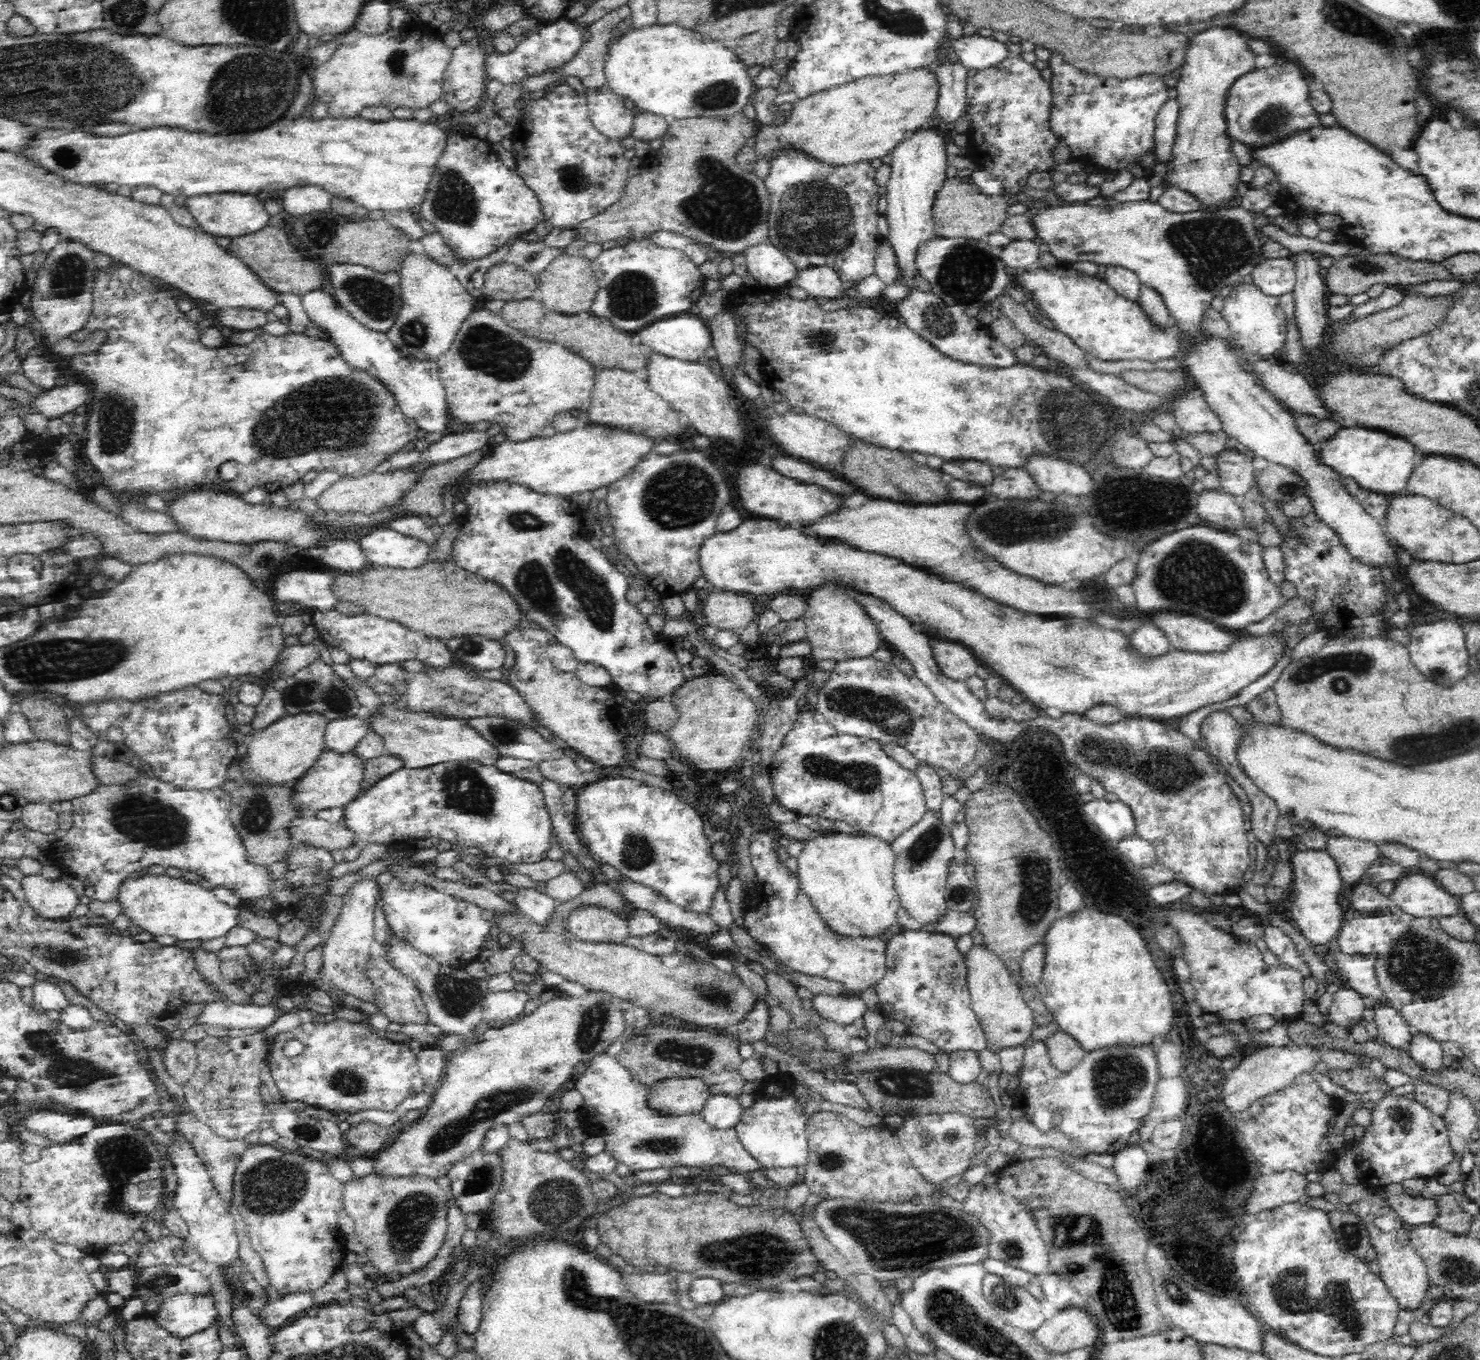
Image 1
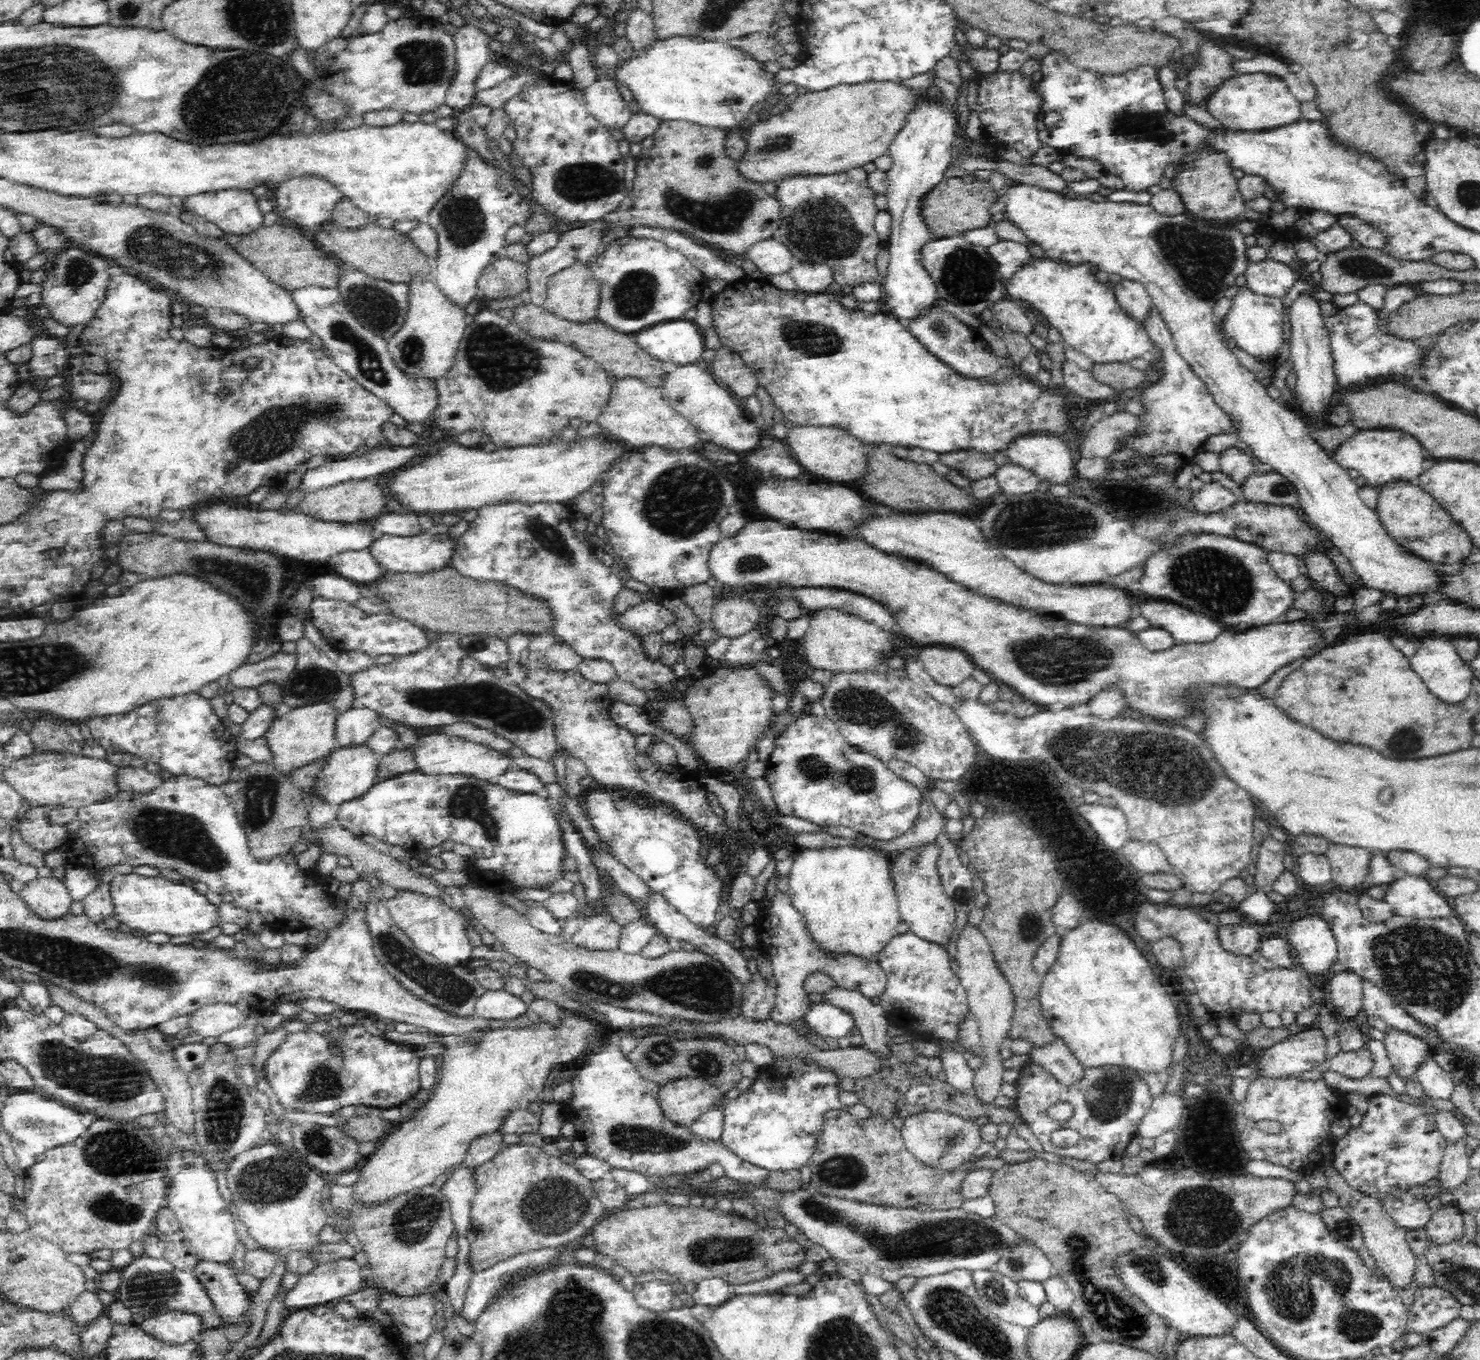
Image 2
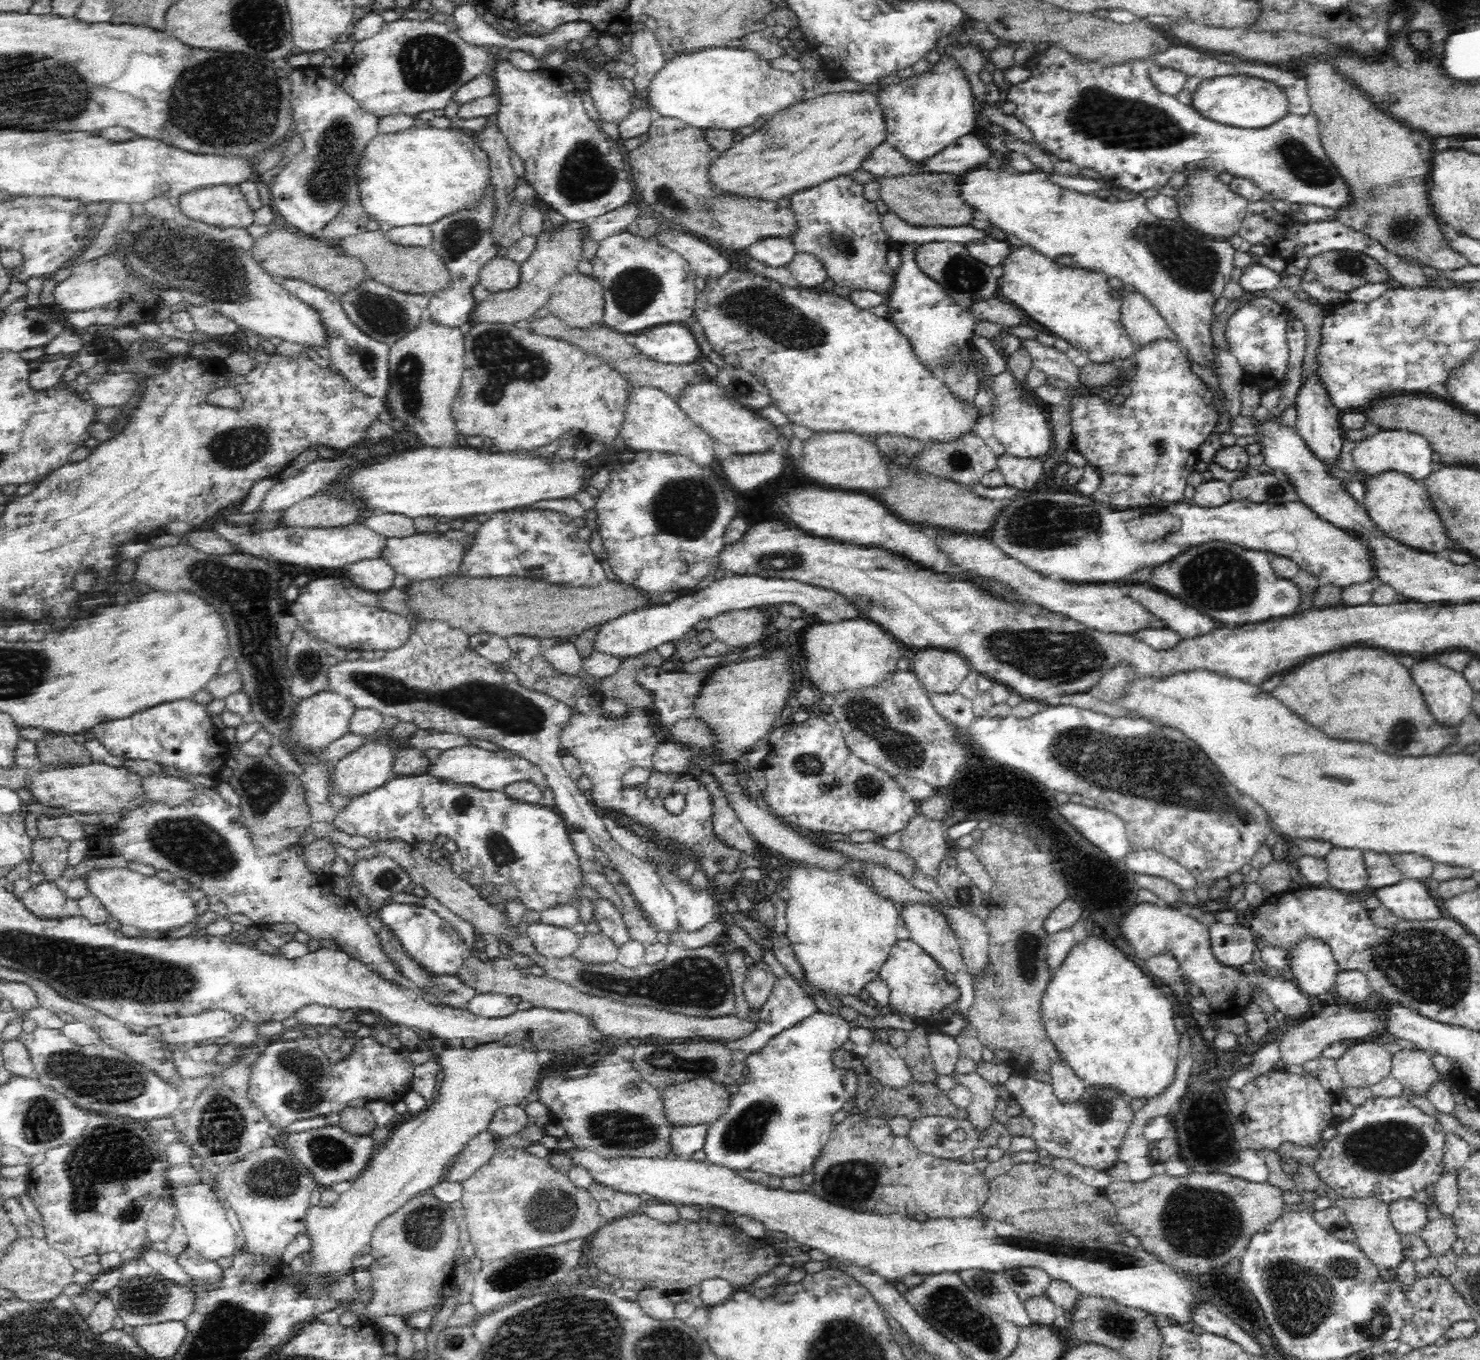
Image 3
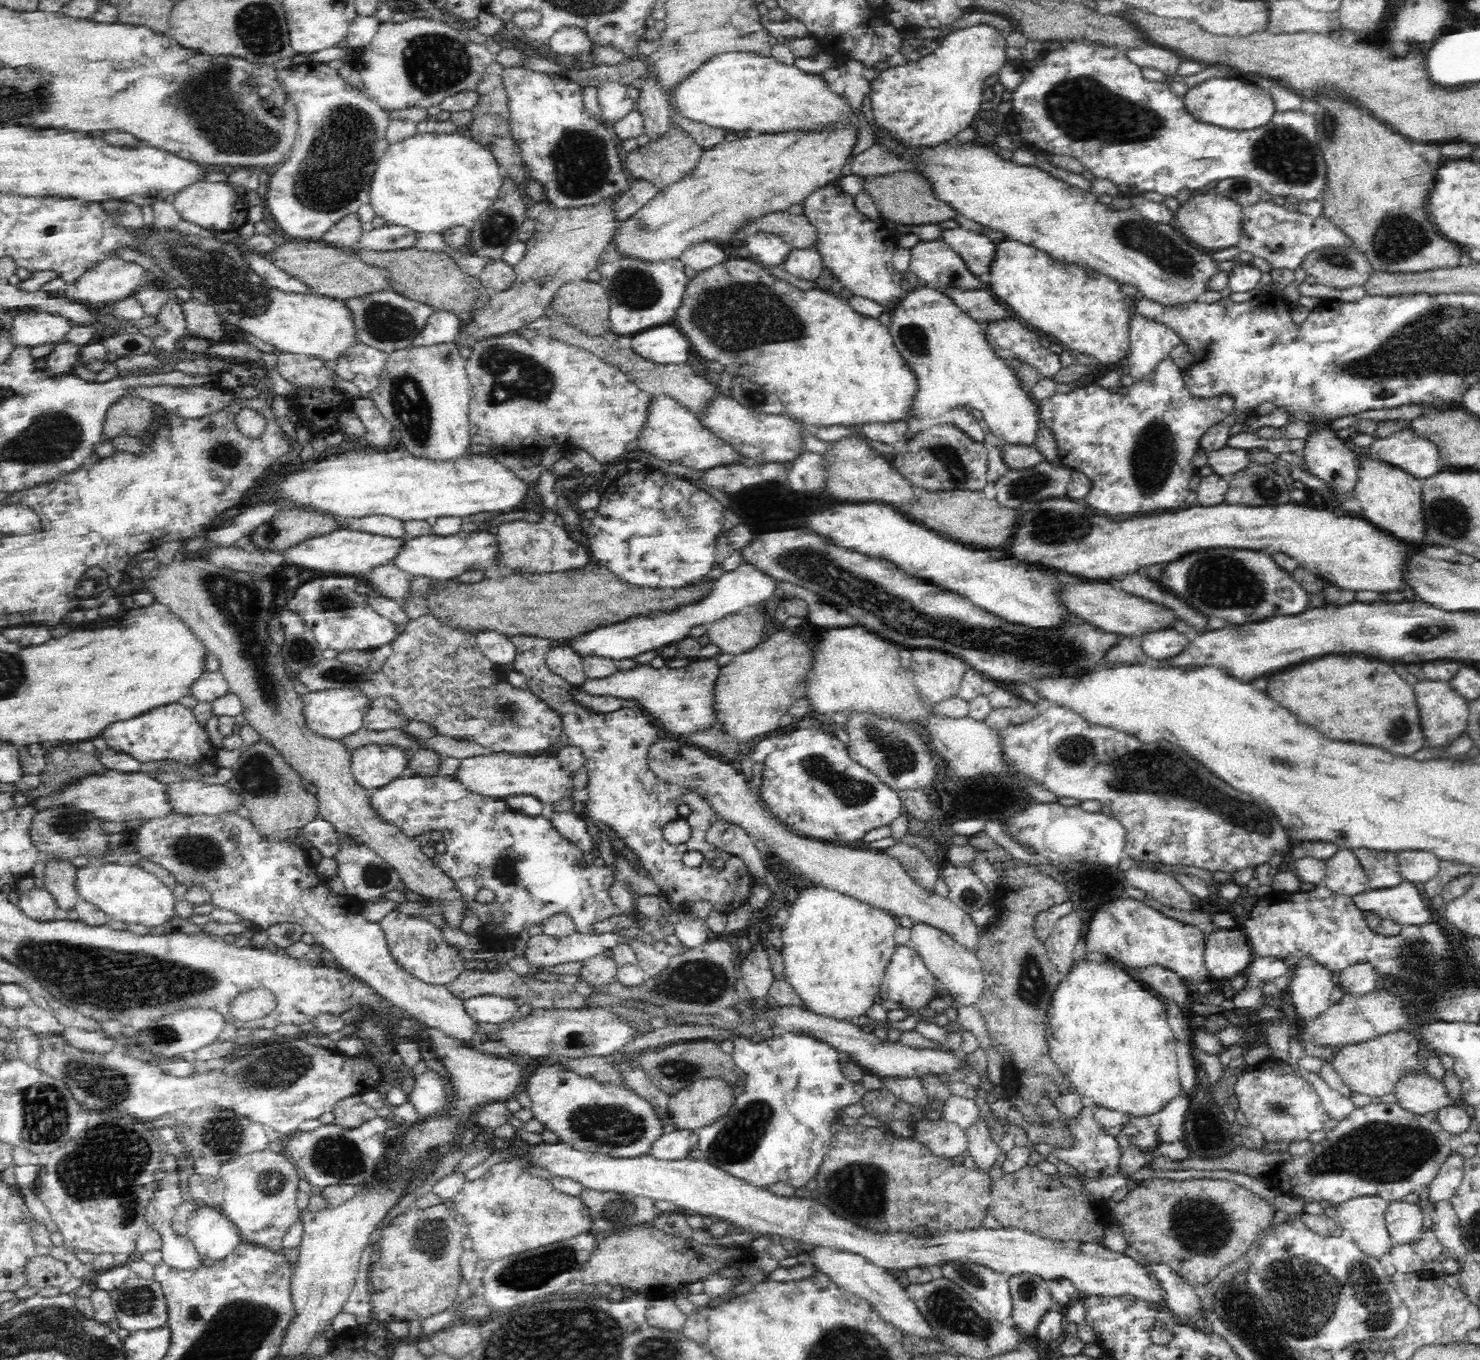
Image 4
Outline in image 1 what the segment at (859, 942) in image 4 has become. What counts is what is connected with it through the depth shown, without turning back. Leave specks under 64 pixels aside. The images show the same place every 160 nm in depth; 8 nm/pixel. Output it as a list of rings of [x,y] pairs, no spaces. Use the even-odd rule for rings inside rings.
[[[856,829],[856,832],[837,830],[818,833],[803,844],[804,849],[797,858],[800,885],[809,894],[813,904],[817,906],[817,912],[828,925],[834,927],[838,933],[851,937],[879,935],[896,923],[897,912],[901,905],[894,884],[895,855],[889,842],[880,836],[873,836]]]

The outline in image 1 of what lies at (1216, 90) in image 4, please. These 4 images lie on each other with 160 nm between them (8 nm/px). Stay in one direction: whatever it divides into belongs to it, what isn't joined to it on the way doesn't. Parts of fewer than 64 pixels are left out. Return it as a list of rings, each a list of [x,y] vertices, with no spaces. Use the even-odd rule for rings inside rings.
[[[1280,62],[1270,67],[1252,69],[1238,77],[1226,98],[1226,123],[1229,135],[1249,149],[1272,146],[1298,132],[1321,126],[1320,114],[1310,106],[1310,80],[1302,63]]]

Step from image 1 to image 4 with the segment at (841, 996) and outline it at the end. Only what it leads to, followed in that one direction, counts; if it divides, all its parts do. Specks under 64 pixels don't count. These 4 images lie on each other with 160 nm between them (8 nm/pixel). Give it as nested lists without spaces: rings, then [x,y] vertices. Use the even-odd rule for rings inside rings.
[[[779,1031],[759,1043],[744,1035],[732,1042],[734,1062],[747,1076],[744,1091],[735,1097],[733,1108],[725,1116],[696,1129],[697,1153],[710,1164],[752,1185],[766,1188],[775,1182],[787,1182],[796,1189],[806,1185],[815,1178],[823,1156],[830,1148],[831,1123],[840,1119],[843,1108],[858,1103],[866,1091],[862,1081],[850,1080],[842,1073],[839,1052],[834,1045],[804,1031]]]

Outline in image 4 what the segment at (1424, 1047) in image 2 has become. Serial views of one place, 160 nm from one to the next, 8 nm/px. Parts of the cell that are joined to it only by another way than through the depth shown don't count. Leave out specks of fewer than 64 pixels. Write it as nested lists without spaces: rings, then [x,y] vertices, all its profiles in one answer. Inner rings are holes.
[[[1427,1070],[1402,1073],[1393,1090],[1397,1103],[1415,1114],[1425,1115],[1441,1106],[1460,1104],[1460,1100],[1450,1098],[1444,1081],[1434,1078]]]

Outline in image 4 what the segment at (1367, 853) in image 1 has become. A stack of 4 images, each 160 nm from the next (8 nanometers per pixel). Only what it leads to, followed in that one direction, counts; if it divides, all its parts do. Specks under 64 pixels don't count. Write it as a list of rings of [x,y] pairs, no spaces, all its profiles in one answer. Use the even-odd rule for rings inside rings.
[[[1338,849],[1325,861],[1324,884],[1331,892],[1355,896],[1368,890],[1368,876],[1352,849]]]

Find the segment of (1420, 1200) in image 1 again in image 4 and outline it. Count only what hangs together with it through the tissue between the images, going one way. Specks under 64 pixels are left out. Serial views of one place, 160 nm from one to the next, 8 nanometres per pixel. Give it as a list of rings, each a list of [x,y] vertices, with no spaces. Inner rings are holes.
[[[1407,1201],[1389,1203],[1385,1217],[1394,1244],[1414,1244],[1420,1238],[1424,1210]]]

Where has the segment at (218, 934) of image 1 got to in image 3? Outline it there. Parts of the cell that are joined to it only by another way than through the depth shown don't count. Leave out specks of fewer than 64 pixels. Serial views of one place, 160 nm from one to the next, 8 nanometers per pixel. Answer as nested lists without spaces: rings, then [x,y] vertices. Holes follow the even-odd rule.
[[[107,868],[92,870],[86,874],[90,894],[94,894],[109,911],[111,920],[118,920],[122,926],[134,926],[148,932],[168,932],[194,922],[201,915],[196,902],[186,896],[174,883],[159,880],[156,876],[143,876],[128,868]]]

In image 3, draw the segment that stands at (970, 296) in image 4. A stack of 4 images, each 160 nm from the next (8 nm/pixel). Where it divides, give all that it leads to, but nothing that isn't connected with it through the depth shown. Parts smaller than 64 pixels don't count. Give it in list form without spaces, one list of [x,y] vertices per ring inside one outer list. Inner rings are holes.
[[[998,297],[982,300],[981,302],[969,305],[969,310],[974,313],[976,320],[988,320],[997,322],[1005,327],[1015,327],[1022,324],[1024,311],[1016,307],[1008,300],[998,299]]]

